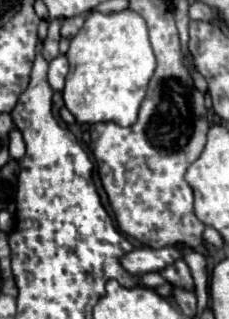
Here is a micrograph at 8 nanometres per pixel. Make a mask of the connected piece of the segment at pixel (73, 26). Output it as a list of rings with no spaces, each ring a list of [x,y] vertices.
[[[73,16],[73,18],[65,20],[65,24],[63,24],[63,28],[61,28],[61,36],[73,38],[73,36],[79,32],[79,28],[83,26],[83,22],[85,22],[85,16]]]

